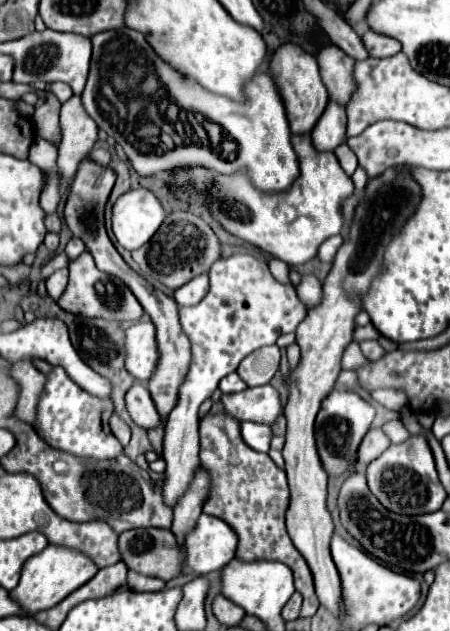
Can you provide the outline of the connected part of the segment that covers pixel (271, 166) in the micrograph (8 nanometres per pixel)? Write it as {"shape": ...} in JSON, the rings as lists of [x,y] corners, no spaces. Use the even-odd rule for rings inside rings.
{"shape":[[[120,27],[116,31],[104,31],[94,35],[92,39],[92,61],[86,87],[82,91],[82,105],[86,113],[96,121],[96,125],[106,131],[114,141],[124,149],[130,165],[142,177],[150,177],[156,173],[172,173],[184,167],[208,167],[214,173],[234,173],[238,169],[246,169],[252,183],[268,193],[286,191],[292,181],[298,177],[298,159],[294,147],[290,143],[290,127],[284,111],[284,103],[276,89],[274,79],[268,73],[256,73],[248,87],[244,87],[244,103],[236,103],[224,95],[216,95],[192,83],[192,79],[184,79],[184,75],[176,75],[174,67],[168,67],[164,59],[152,51],[144,35],[134,29]],[[200,119],[208,119],[222,127],[222,133],[238,145],[236,159],[222,159],[212,151],[208,143],[208,135],[200,125]]]}

